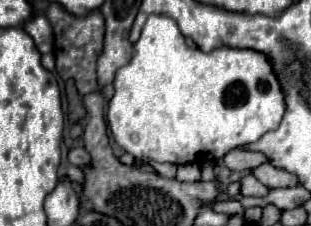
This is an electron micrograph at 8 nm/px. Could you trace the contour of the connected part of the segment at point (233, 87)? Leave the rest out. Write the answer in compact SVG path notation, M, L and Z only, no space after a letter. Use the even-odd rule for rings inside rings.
M167 16L147 18L141 38L133 46L133 58L127 66L119 68L113 86L115 94L107 104L106 119L115 142L135 158L153 162L201 164L219 160L225 152L255 142L265 132L275 130L285 112L283 94L279 92L279 82L271 76L267 56L233 48L217 48L205 54L195 46L187 46L175 20Z

